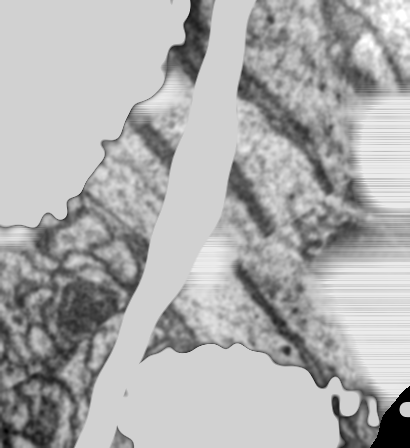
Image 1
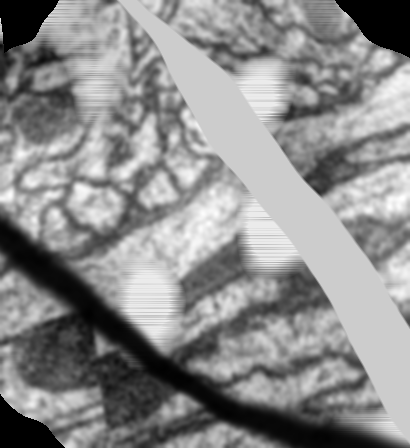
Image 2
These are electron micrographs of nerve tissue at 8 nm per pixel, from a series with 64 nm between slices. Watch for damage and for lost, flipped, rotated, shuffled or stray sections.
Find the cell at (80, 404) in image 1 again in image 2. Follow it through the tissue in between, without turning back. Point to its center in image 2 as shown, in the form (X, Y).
(103, 152)

